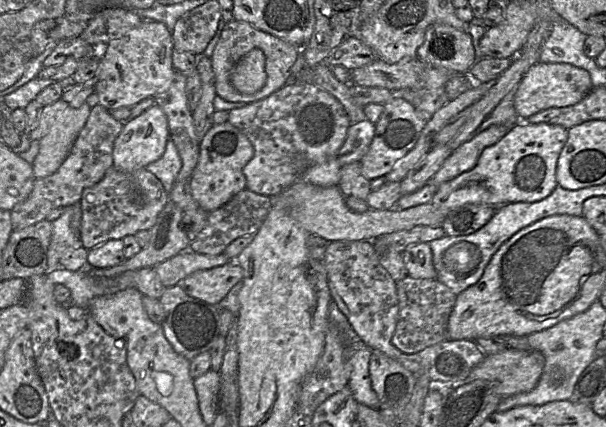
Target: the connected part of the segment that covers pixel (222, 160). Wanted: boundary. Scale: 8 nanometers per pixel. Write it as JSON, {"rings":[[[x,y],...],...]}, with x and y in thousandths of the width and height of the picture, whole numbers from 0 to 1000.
{"rings":[[[376,283],[351,290],[328,333],[327,379],[312,417],[317,464],[338,496],[373,478],[386,457],[406,440],[401,391],[414,375],[419,349],[411,326]]]}

